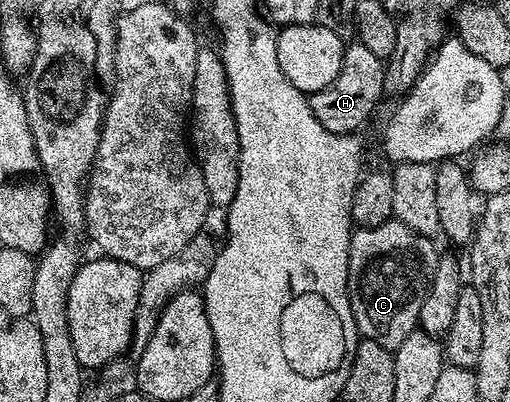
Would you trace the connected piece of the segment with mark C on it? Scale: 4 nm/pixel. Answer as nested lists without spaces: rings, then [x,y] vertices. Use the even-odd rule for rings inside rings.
[[[390,220],[378,226],[363,226],[354,229],[349,236],[349,299],[351,312],[361,338],[375,340],[383,348],[395,351],[407,336],[419,326],[419,308],[423,304],[433,273],[437,267],[439,250],[433,247],[433,238],[423,236],[407,224]]]

